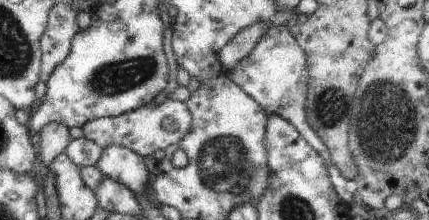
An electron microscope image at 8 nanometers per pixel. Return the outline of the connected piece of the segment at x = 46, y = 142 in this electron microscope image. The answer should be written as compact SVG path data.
M49 123L40 131L40 144L37 151L40 154L40 161L45 167L49 165L68 147L71 142L69 128L64 124Z

